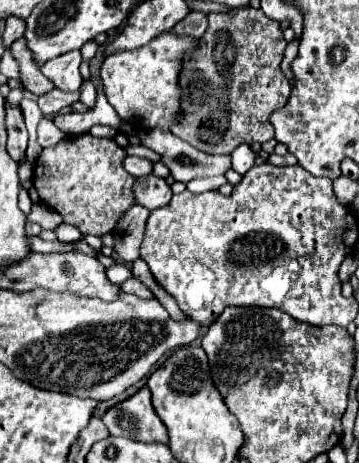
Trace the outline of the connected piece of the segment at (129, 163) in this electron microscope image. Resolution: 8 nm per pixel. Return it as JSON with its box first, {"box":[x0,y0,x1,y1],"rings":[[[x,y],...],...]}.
{"box":[124,157,152,177],"rings":[[[126,157],[124,159],[124,169],[132,175],[132,177],[142,177],[142,175],[148,175],[152,173],[152,163],[148,159],[142,159],[142,157]]]}

